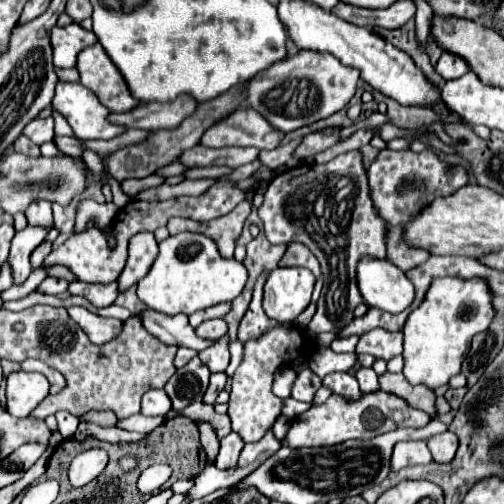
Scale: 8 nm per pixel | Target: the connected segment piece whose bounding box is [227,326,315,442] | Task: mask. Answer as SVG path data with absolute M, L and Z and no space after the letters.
M291 326L291 330L271 328L263 338L245 344L243 362L239 364L237 372L231 378L231 398L229 398L229 410L227 410L233 422L233 430L241 434L245 442L259 440L281 412L281 398L277 398L271 392L273 372L281 366L291 364L301 356L307 358L309 352L313 350L315 350L315 342L309 340L309 336L301 328L295 328L295 326Z

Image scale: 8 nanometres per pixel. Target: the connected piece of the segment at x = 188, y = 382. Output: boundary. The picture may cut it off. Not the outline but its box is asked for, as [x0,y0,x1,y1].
[165,356,211,410]

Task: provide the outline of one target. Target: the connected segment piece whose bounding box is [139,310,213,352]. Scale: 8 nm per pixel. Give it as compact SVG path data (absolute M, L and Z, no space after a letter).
M141 310L139 318L145 330L149 330L149 334L155 334L161 342L169 346L185 346L199 352L213 344L211 340L203 340L195 336L195 330L191 328L187 316L183 314L165 316L165 314L157 314L155 310Z

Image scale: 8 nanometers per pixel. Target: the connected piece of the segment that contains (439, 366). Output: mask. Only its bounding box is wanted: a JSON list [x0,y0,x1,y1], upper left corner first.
[403,278,495,390]

